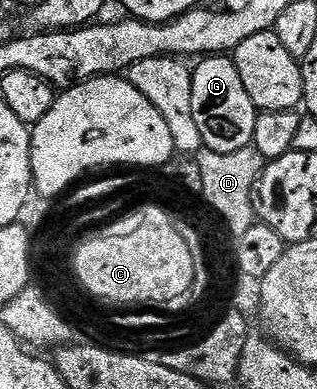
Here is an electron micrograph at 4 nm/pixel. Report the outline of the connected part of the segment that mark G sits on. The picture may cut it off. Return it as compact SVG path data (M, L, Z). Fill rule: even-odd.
M227 56L204 57L192 69L191 79L193 120L197 120L204 147L213 152L237 152L252 145L257 111L253 100L249 100L249 92L245 92L245 84L241 84L234 61Z

